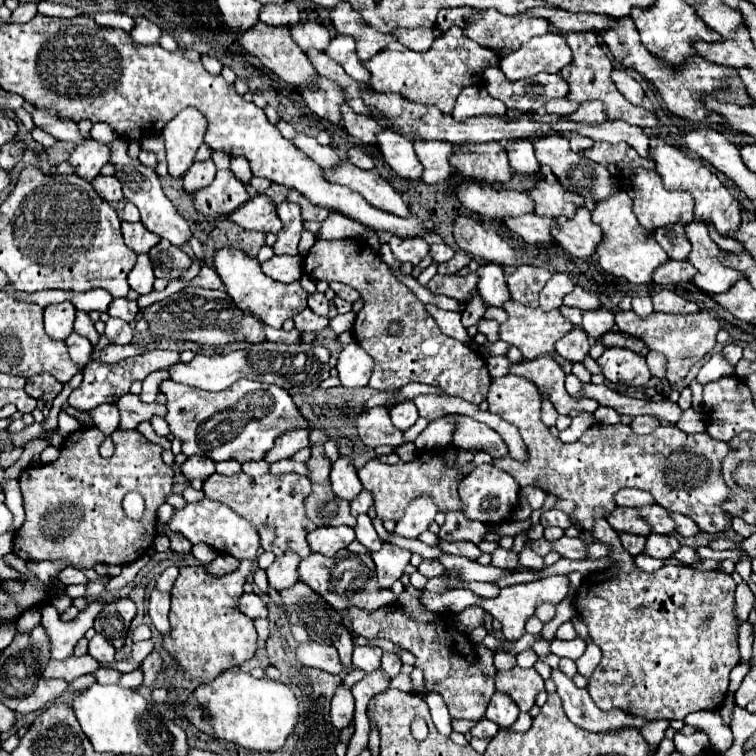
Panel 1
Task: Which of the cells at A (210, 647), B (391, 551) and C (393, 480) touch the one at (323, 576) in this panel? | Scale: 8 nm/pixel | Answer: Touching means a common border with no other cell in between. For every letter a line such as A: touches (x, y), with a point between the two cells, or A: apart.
A: apart
B: touches (376, 573)
C: apart

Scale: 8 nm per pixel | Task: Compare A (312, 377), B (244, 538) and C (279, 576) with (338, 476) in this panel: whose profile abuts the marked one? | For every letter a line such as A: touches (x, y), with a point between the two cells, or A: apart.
A: apart
B: apart
C: apart

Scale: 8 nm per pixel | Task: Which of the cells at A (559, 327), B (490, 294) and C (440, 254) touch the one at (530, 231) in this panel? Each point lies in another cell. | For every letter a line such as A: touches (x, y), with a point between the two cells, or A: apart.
A: apart
B: apart
C: apart

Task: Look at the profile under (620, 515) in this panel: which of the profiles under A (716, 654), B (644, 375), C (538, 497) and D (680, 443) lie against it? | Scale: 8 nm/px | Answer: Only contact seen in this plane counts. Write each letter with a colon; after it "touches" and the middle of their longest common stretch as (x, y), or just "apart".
A: touches (611, 526)
B: apart
C: apart
D: touches (611, 511)

